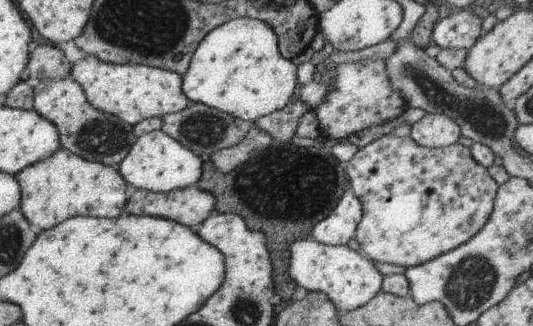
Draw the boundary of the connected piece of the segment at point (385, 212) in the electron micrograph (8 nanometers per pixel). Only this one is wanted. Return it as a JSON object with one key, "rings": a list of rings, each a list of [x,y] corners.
{"rings":[[[388,134],[360,147],[345,166],[350,191],[360,201],[363,212],[354,236],[360,245],[359,252],[372,261],[408,268],[464,244],[486,224],[493,209],[499,185],[486,169],[471,157],[468,147],[459,143],[426,148],[416,144],[409,135]]]}

